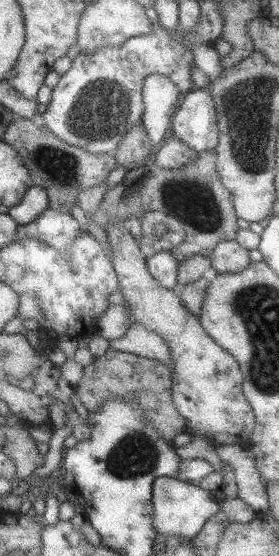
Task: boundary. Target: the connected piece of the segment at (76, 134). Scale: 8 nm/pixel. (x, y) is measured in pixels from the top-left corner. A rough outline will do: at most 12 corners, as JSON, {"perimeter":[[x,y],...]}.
{"perimeter":[[145,35],[78,54],[41,114],[73,147],[114,156],[143,79],[193,89],[191,48]]}

